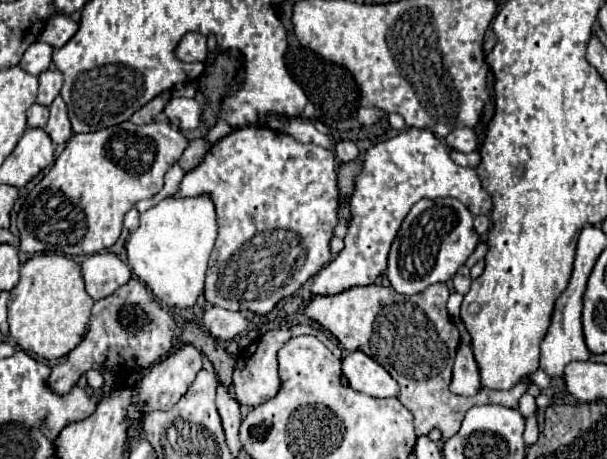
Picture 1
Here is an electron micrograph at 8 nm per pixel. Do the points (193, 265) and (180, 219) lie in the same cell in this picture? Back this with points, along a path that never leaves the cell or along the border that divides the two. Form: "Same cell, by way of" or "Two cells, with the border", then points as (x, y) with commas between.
Same cell, by way of (191, 241)

